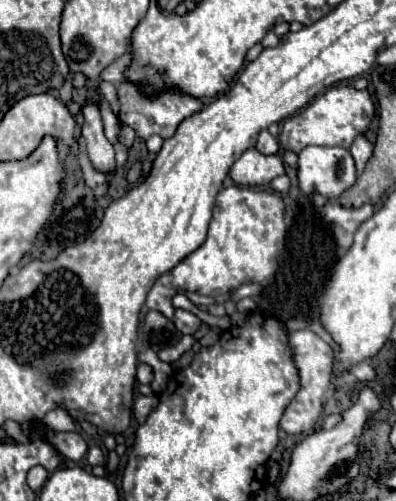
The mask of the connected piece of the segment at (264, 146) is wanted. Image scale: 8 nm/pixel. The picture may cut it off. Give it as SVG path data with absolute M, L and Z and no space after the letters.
M264 129L264 131L260 131L260 135L258 135L258 141L256 141L256 149L260 151L260 153L264 153L264 155L272 155L272 153L278 153L278 143L276 143L276 139Z

